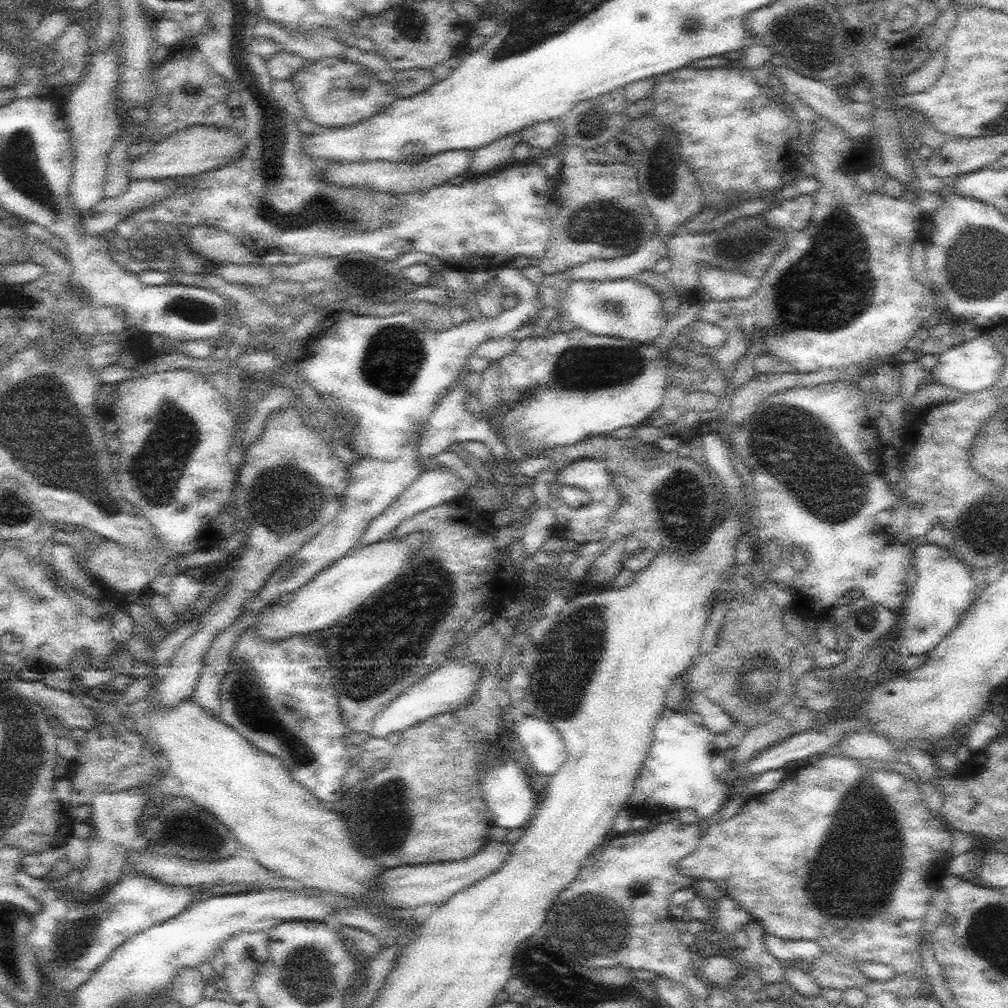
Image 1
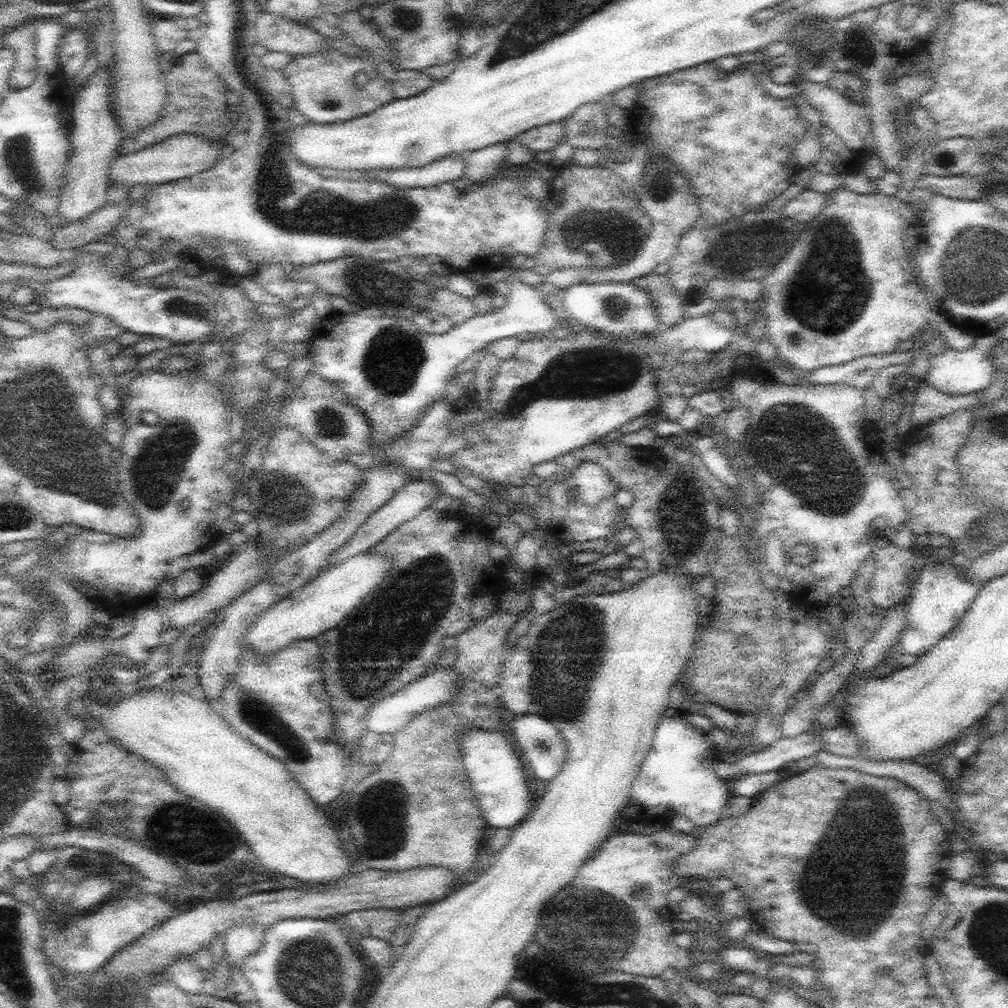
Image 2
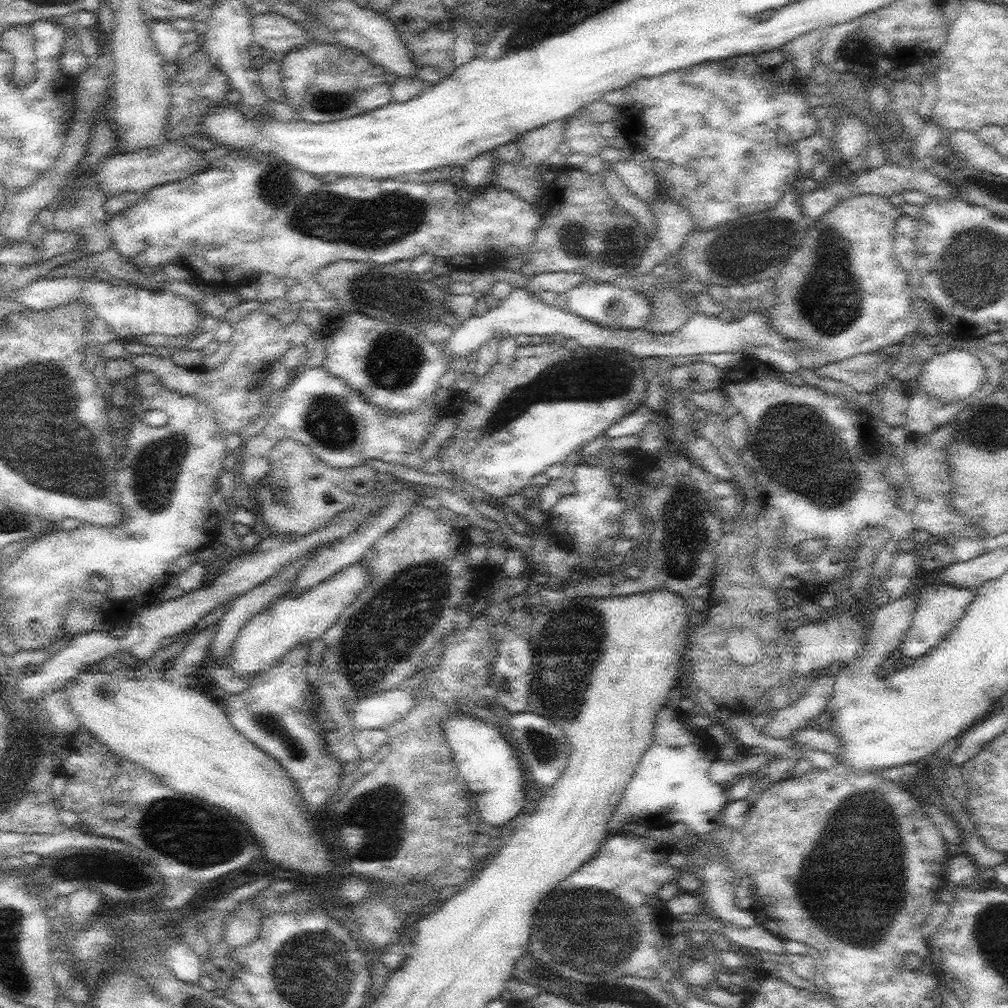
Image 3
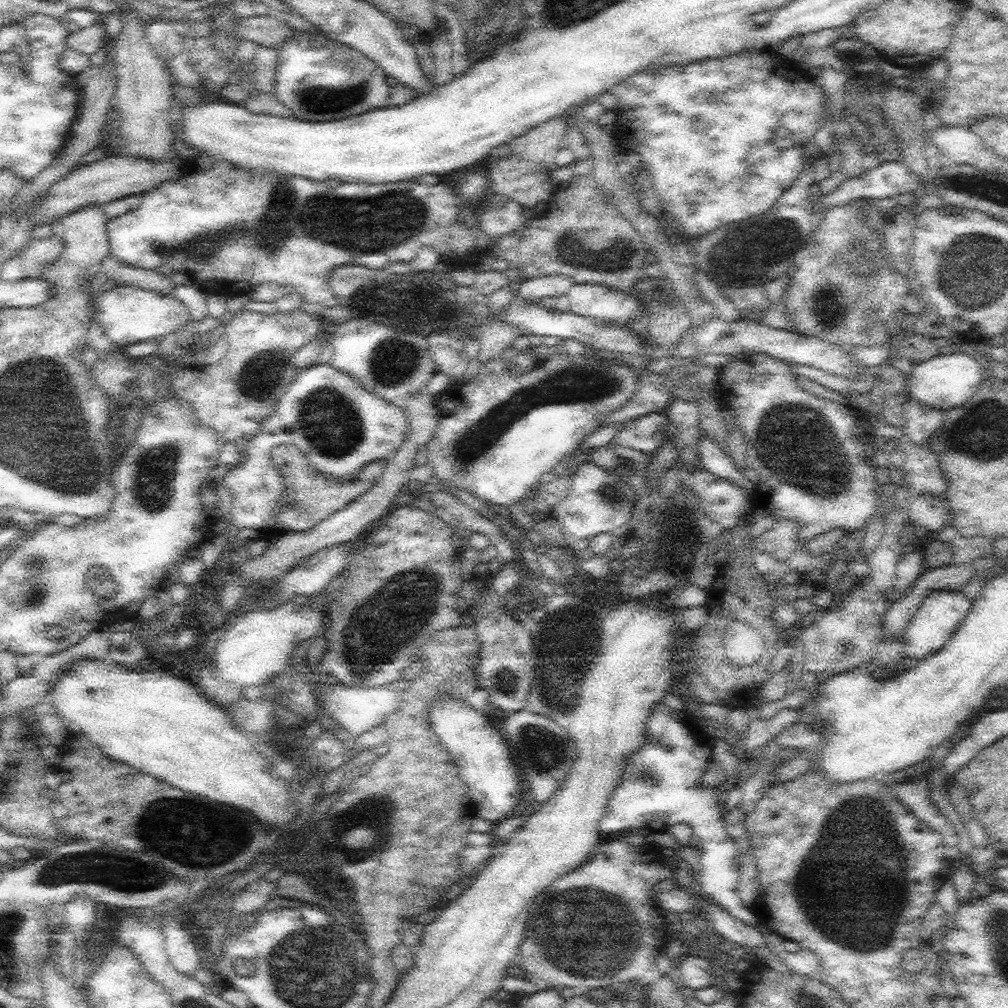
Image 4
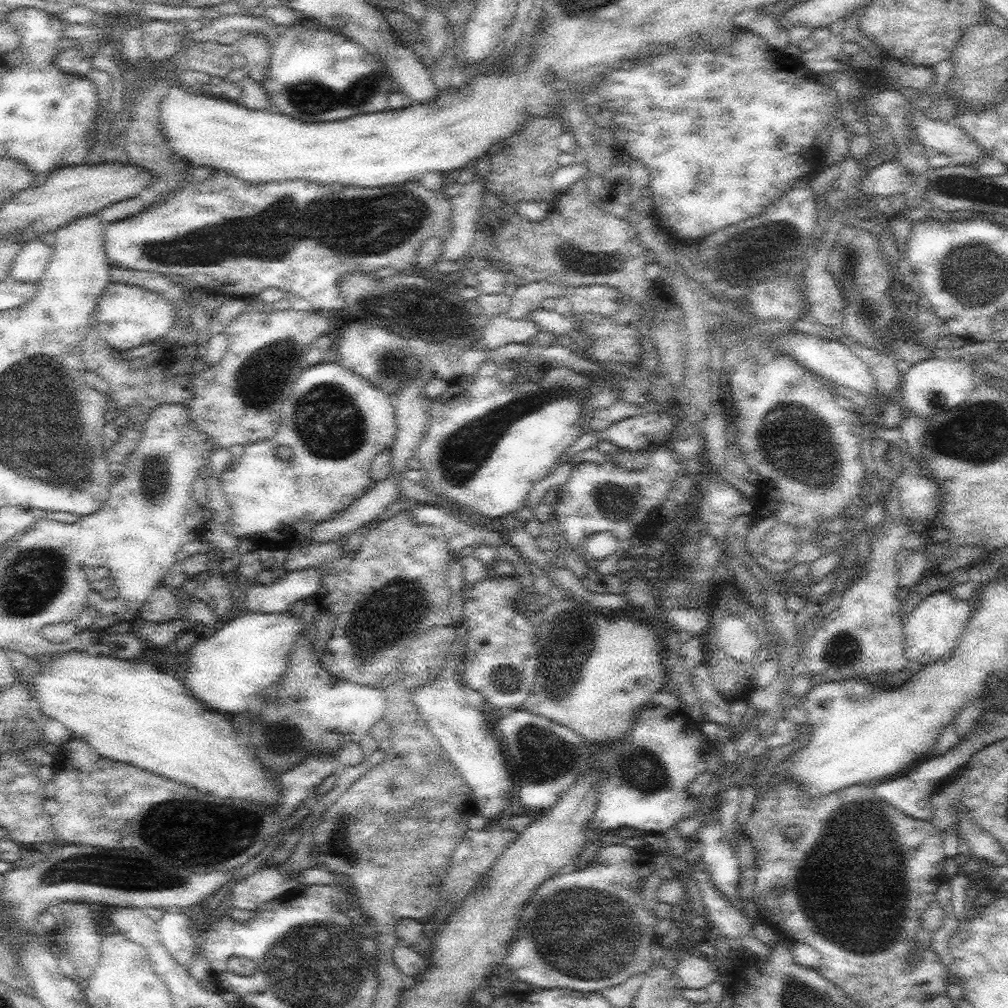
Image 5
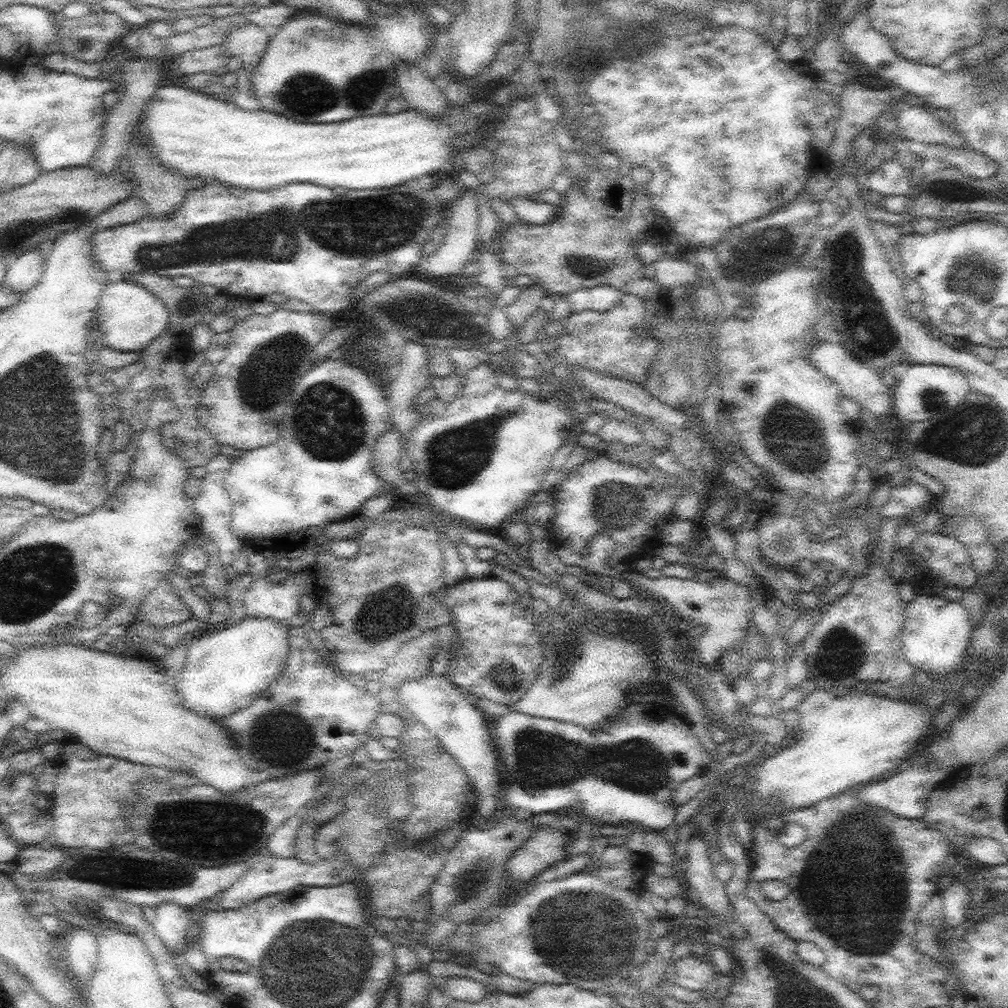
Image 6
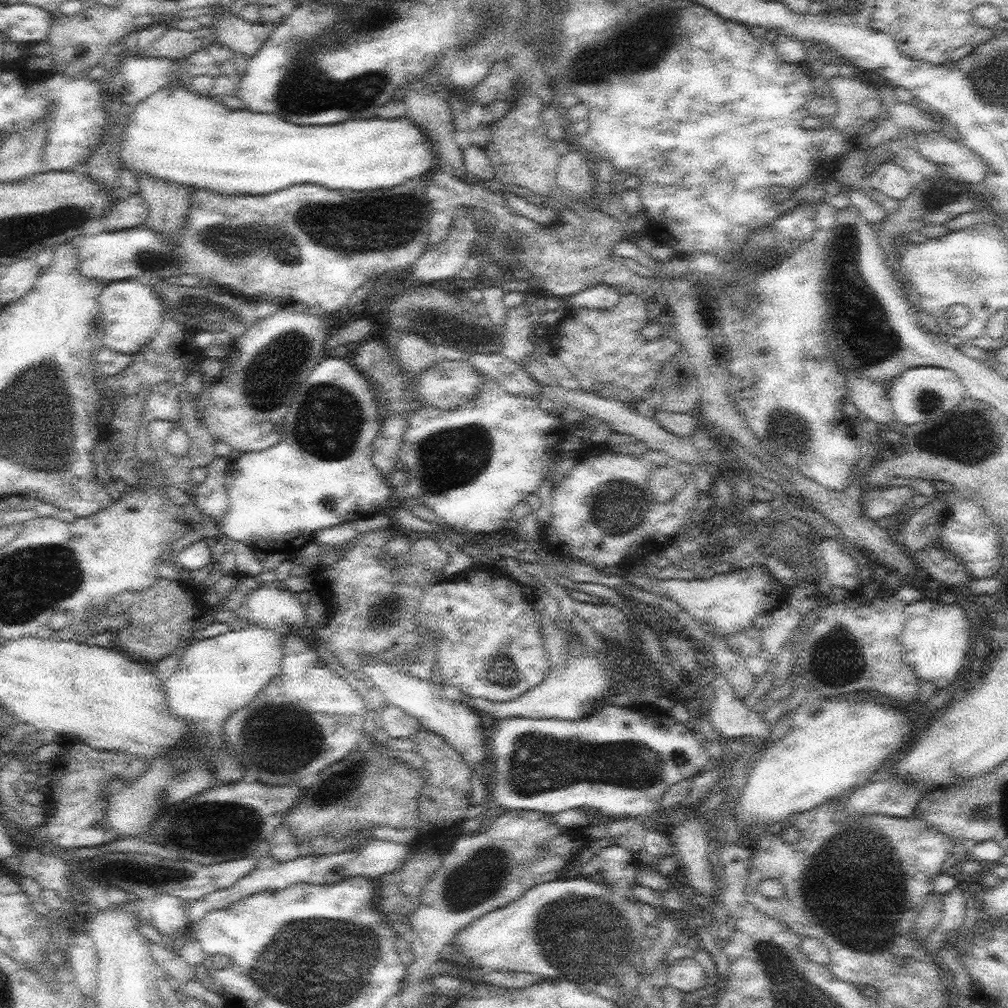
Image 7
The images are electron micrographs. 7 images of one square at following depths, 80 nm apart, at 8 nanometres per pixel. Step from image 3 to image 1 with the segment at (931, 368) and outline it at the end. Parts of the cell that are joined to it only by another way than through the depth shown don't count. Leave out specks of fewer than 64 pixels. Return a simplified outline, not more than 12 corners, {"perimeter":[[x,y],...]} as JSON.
{"perimeter":[[991,332],[938,354],[930,380],[966,393],[996,384]]}

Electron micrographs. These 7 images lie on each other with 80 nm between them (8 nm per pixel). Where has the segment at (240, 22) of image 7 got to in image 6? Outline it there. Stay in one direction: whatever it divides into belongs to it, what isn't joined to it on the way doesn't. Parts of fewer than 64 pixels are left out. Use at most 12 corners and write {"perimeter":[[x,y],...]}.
{"perimeter":[[253,22],[233,26],[225,43],[252,74],[271,36]]}

